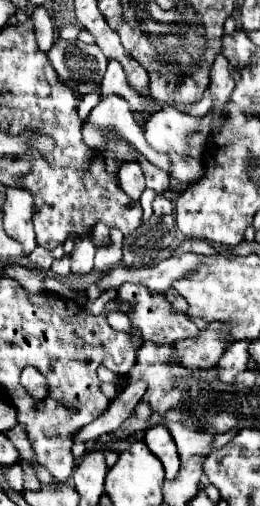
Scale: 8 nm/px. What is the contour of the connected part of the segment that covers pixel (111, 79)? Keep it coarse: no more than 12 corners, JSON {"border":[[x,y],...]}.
{"border":[[108,62],[100,86],[102,98],[118,94],[140,116],[146,110],[142,98],[126,86],[120,62]]}

